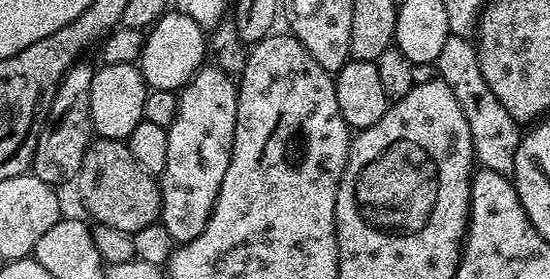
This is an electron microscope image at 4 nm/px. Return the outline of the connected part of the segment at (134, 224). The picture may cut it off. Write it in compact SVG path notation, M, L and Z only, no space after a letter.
M93 138L86 149L86 157L82 157L82 169L76 175L74 187L80 190L85 209L101 227L122 229L132 236L138 229L144 229L160 218L160 184L157 176L146 173L146 169L134 161L127 142Z

